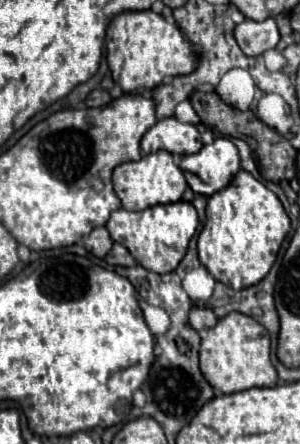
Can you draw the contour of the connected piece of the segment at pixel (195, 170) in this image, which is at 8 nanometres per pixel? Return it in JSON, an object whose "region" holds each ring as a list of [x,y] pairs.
{"region":[[[215,138],[199,152],[183,156],[179,166],[187,176],[189,188],[201,196],[211,196],[225,188],[241,168],[237,148],[229,138]]]}

